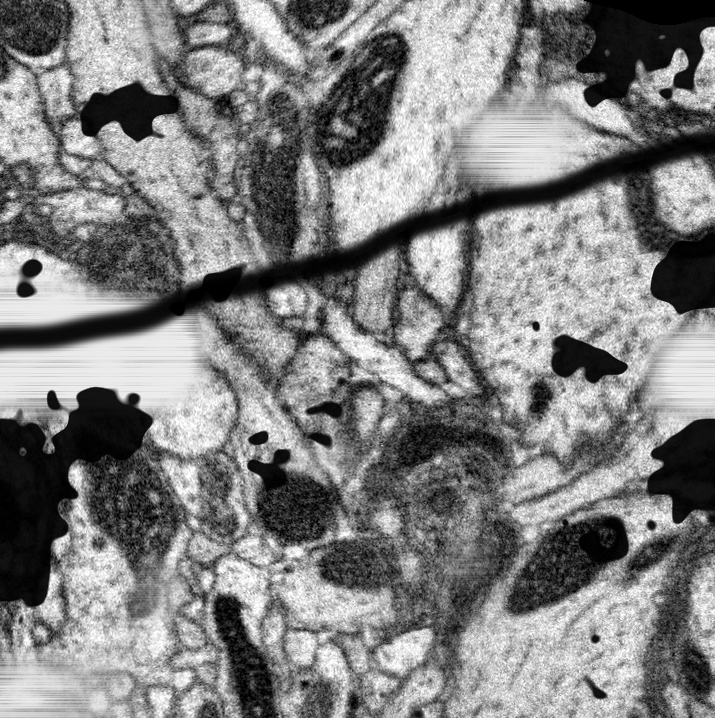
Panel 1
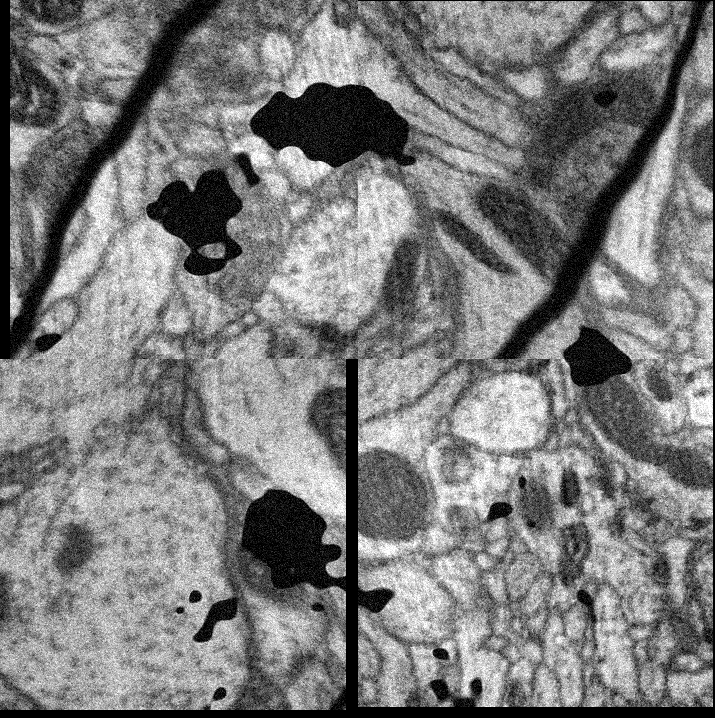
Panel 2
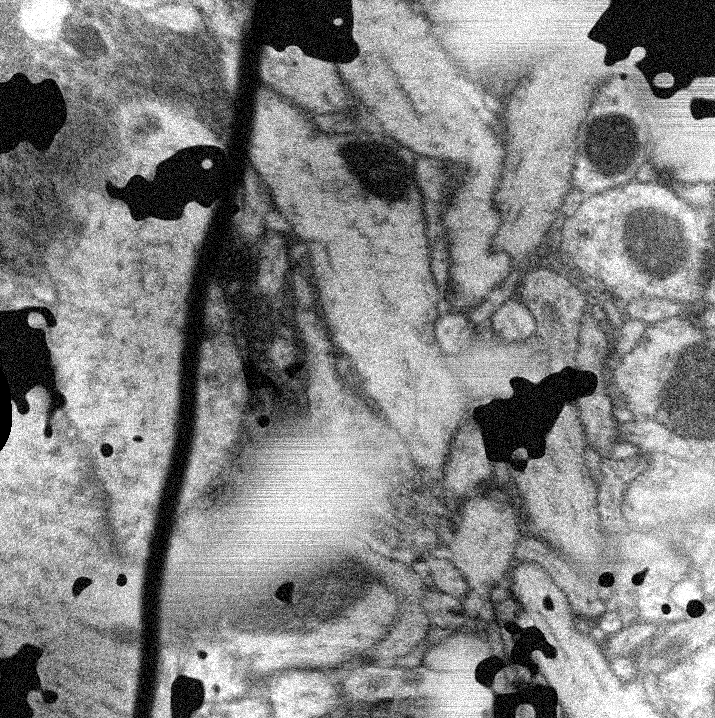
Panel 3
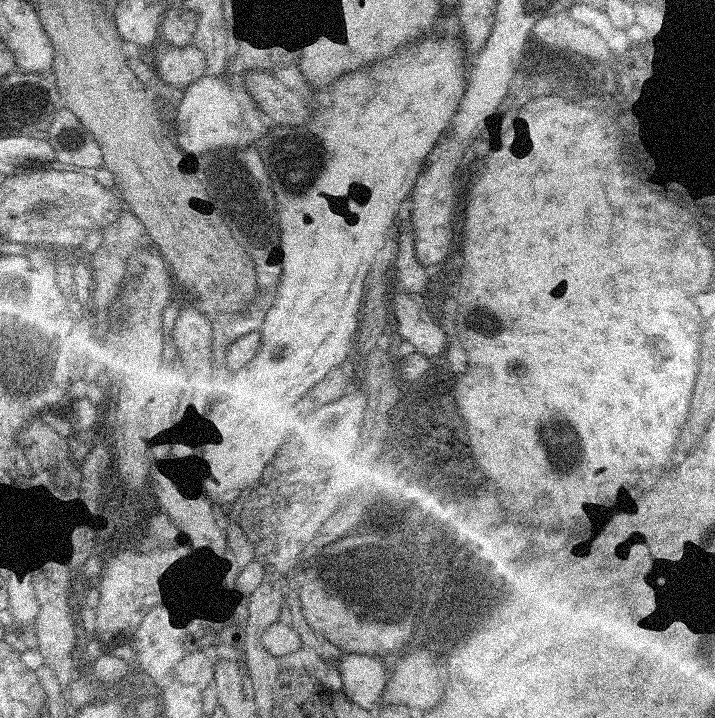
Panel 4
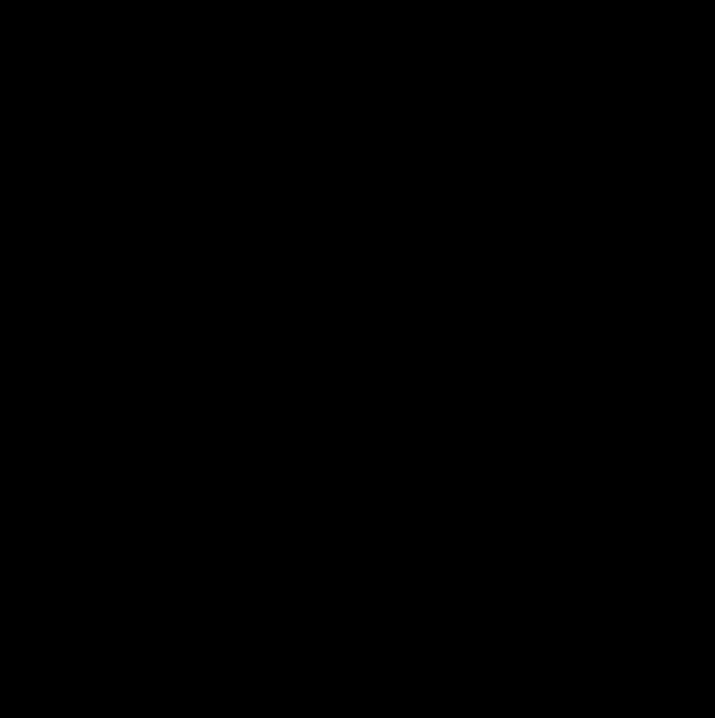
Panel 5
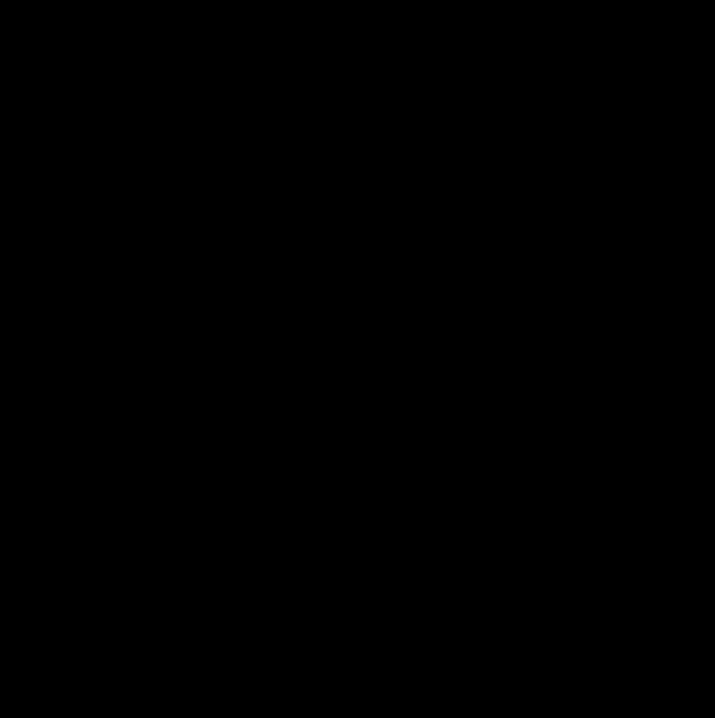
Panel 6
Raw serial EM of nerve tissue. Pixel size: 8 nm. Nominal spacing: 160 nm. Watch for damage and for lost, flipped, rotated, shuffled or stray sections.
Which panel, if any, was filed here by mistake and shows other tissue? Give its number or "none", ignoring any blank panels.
none

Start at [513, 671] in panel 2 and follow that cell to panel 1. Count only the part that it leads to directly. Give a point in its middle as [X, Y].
[203, 711]

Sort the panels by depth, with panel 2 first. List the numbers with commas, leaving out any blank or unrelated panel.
2, 1, 4, 3

